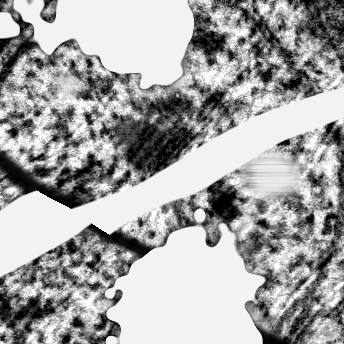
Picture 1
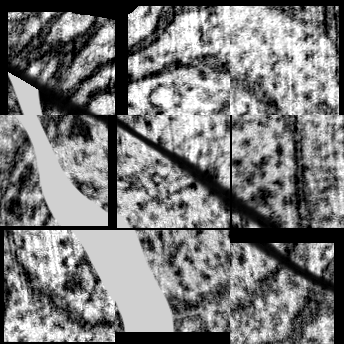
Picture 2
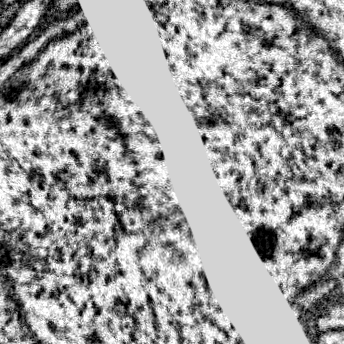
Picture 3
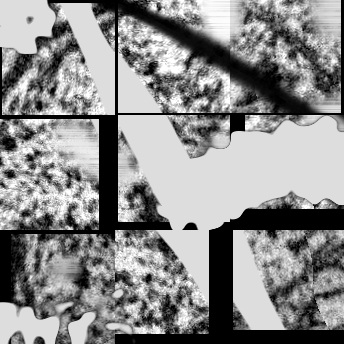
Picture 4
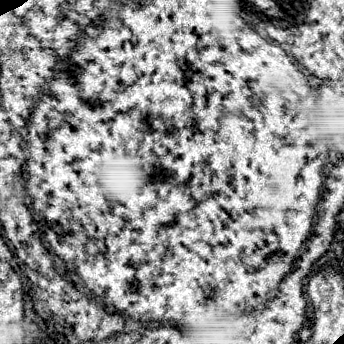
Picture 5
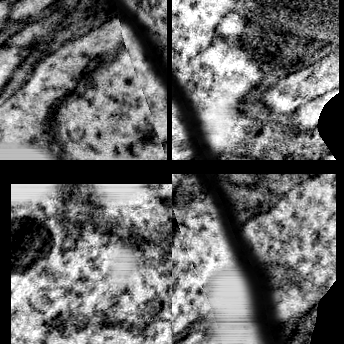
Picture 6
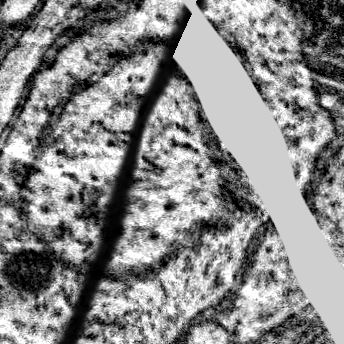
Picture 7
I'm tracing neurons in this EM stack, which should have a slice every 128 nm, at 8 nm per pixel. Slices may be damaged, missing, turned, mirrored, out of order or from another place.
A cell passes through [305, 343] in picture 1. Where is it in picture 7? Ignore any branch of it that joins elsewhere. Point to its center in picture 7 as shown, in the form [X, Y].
[212, 337]

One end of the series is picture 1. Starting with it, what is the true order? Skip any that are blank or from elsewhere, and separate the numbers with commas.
1, 3, 4, 5, 2, 7, 6

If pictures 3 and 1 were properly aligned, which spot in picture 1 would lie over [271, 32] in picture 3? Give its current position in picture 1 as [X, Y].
[216, 34]

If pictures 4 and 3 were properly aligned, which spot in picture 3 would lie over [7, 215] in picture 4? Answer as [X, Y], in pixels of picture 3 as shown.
[10, 224]

